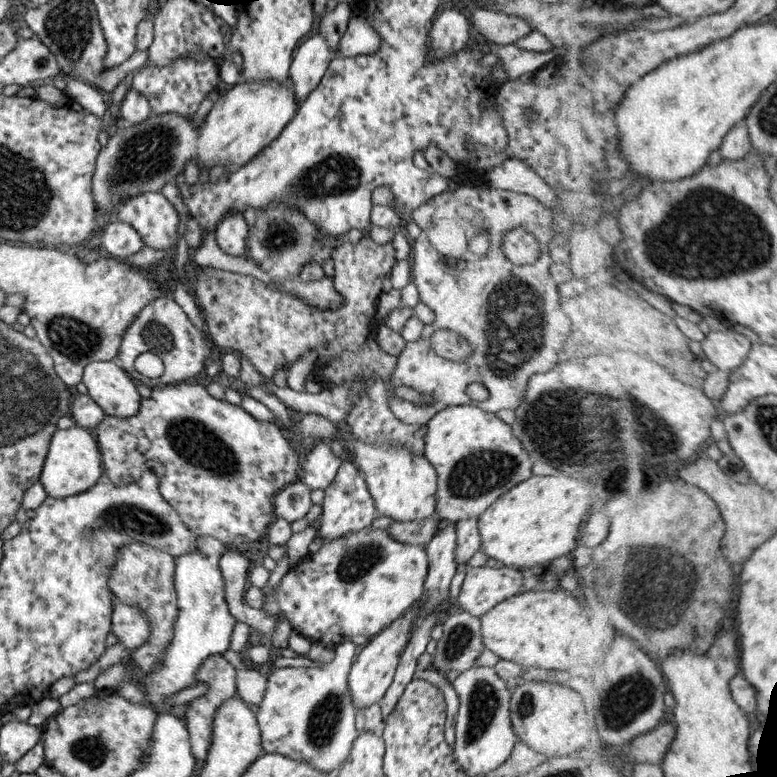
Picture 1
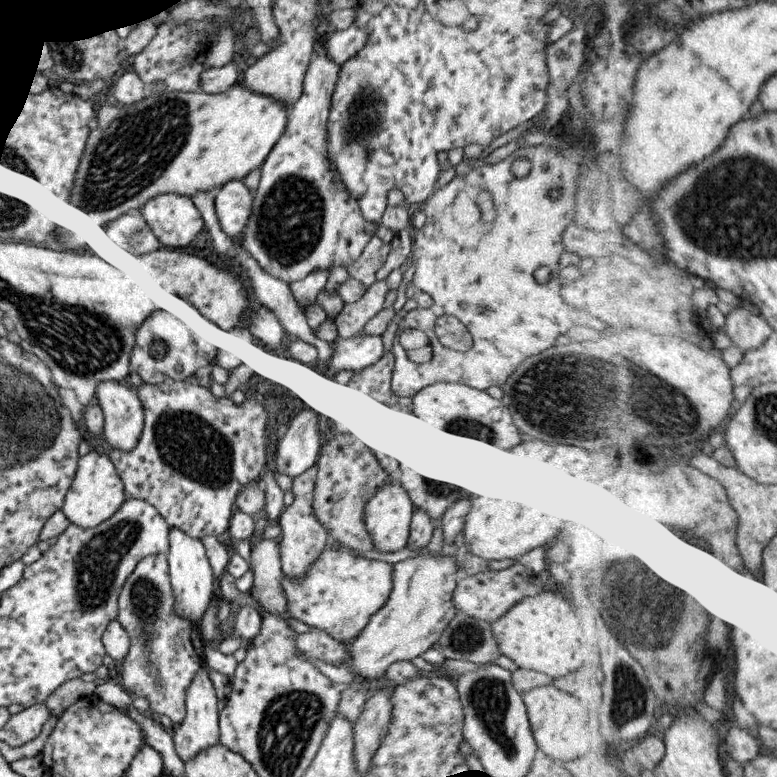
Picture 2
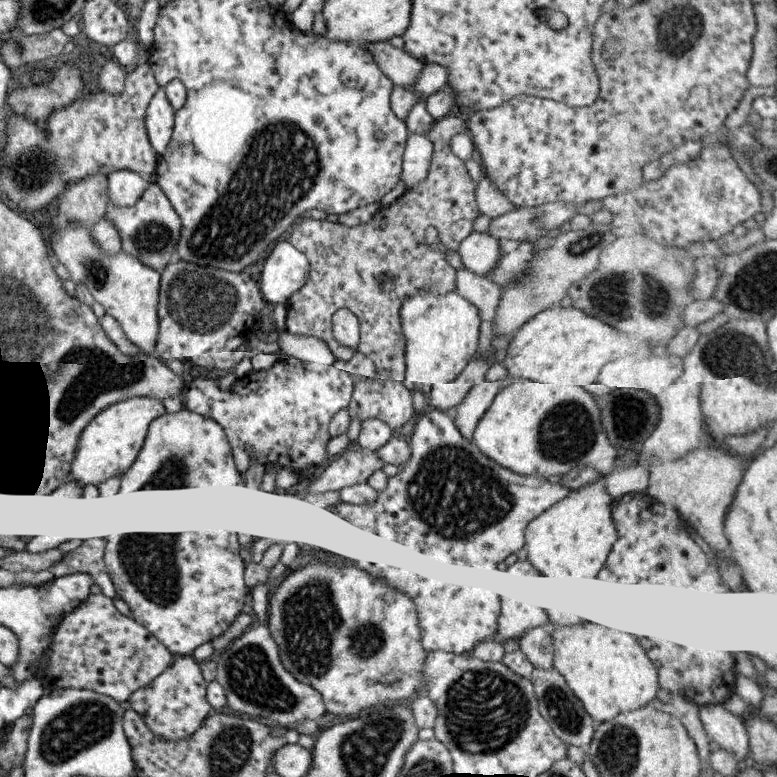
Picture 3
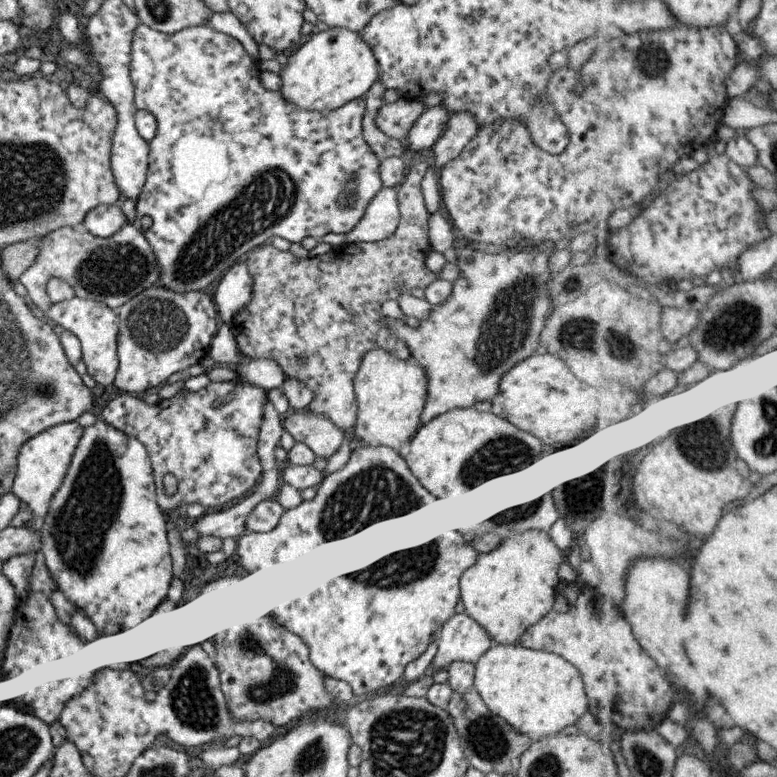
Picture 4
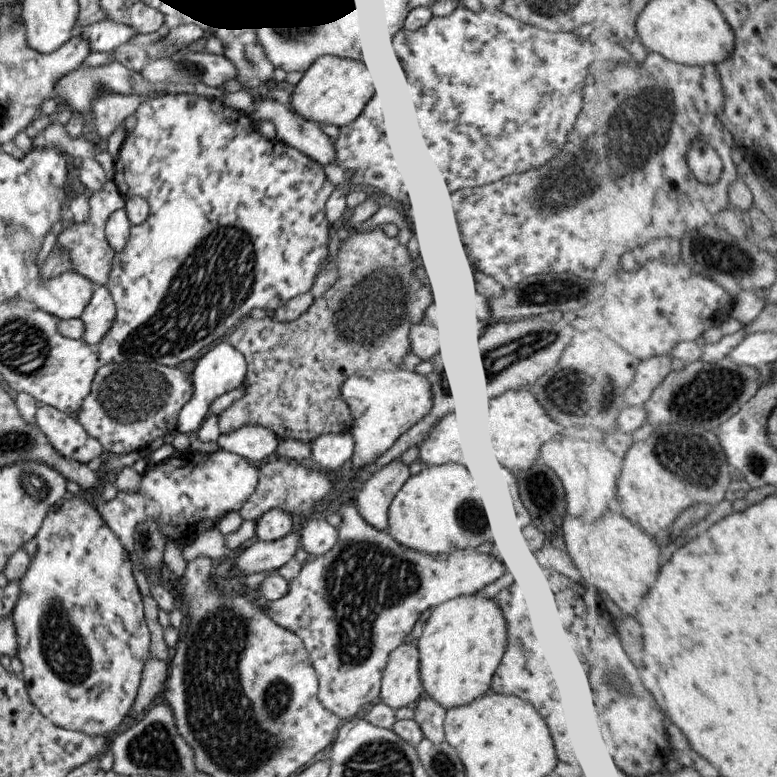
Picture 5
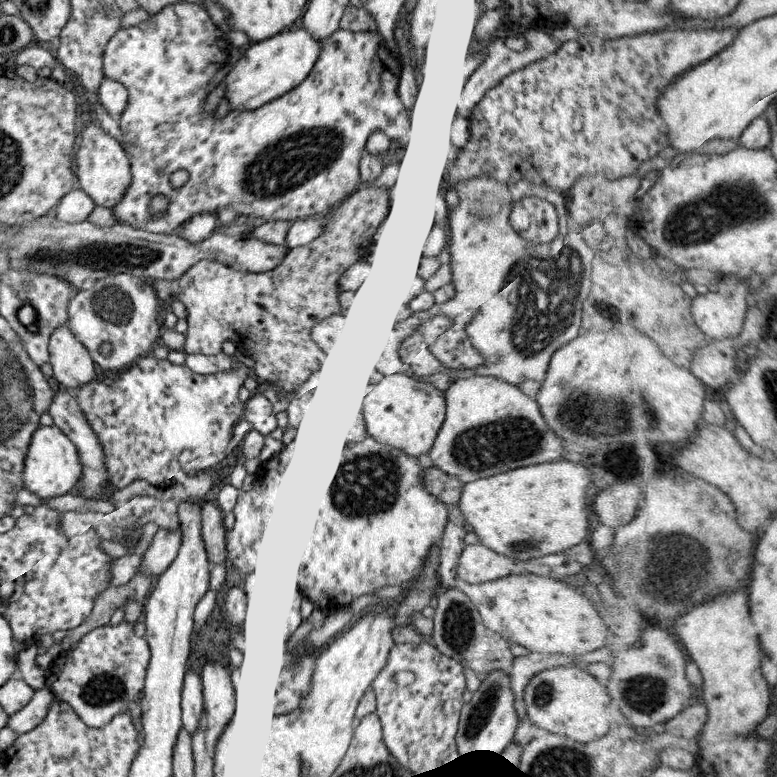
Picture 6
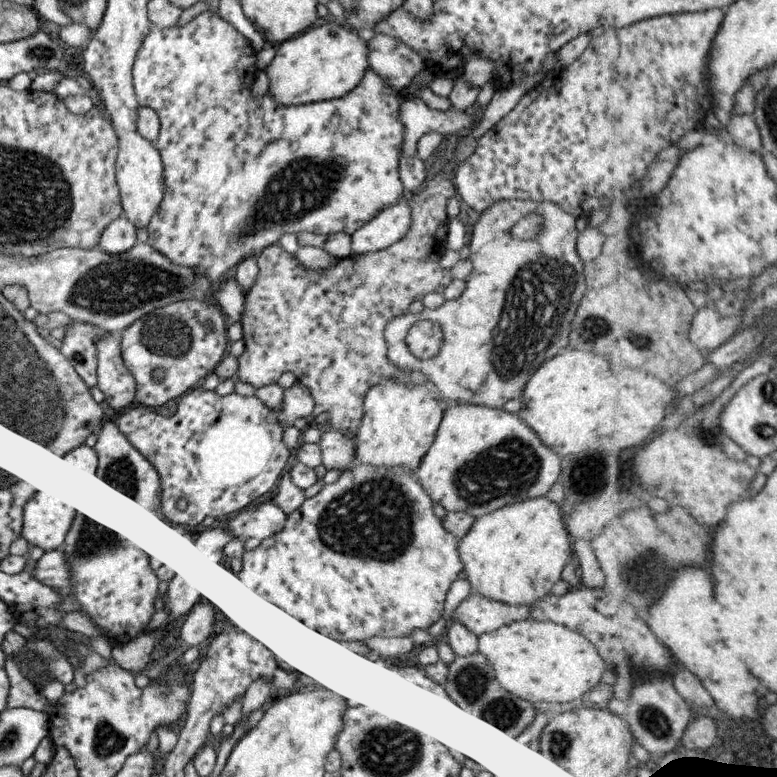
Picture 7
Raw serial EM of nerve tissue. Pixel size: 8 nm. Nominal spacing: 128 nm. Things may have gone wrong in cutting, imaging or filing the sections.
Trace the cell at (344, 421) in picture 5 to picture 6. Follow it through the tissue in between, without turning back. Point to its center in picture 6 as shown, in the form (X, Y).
(264, 313)

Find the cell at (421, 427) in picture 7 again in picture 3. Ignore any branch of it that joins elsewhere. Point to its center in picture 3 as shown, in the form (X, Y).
(438, 335)

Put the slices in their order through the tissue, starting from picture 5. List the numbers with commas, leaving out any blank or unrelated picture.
5, 3, 4, 7, 6, 1, 2

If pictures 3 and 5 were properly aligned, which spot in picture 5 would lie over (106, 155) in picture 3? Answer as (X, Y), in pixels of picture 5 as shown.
(60, 263)

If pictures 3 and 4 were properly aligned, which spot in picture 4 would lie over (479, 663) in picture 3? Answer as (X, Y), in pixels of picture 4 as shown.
(402, 702)

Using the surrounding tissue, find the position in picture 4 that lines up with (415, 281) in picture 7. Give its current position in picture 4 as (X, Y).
(391, 281)

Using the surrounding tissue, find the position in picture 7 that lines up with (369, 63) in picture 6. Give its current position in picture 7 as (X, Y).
(400, 88)

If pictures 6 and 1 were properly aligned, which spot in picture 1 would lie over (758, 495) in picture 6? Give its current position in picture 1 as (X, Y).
(739, 509)

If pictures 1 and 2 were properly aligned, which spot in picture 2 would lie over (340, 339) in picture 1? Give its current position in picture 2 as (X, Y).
(342, 321)

